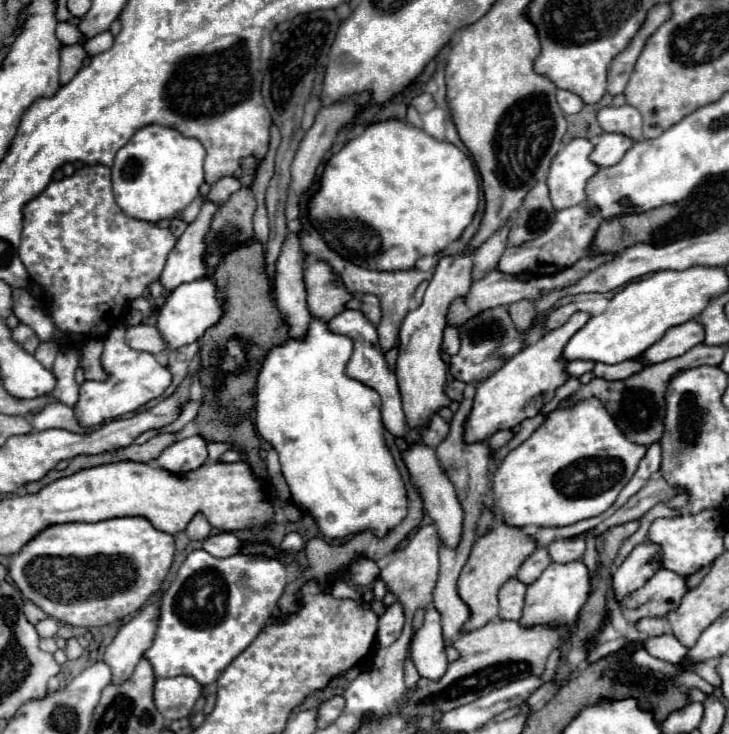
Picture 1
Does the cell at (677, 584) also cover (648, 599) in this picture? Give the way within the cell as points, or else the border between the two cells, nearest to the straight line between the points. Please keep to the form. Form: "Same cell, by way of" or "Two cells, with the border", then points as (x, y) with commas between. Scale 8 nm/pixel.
Same cell, by way of (651, 591)

